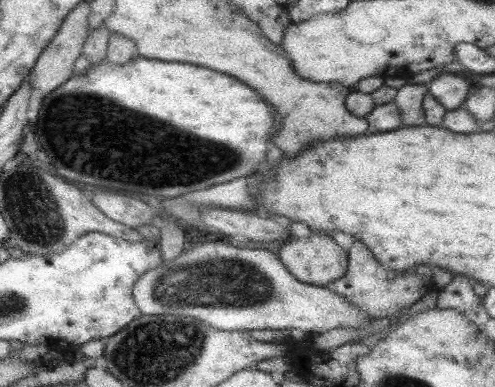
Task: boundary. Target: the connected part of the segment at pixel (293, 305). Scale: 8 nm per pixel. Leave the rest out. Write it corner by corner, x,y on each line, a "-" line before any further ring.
222,241
198,242
192,250
154,267
154,270
146,272
136,280
133,296
144,315
192,315
220,331
289,329
296,334
317,335
342,327
363,329
369,327
369,320
373,319
364,310
351,304
343,295
326,286
298,281
286,269
278,256
278,251
228,245

